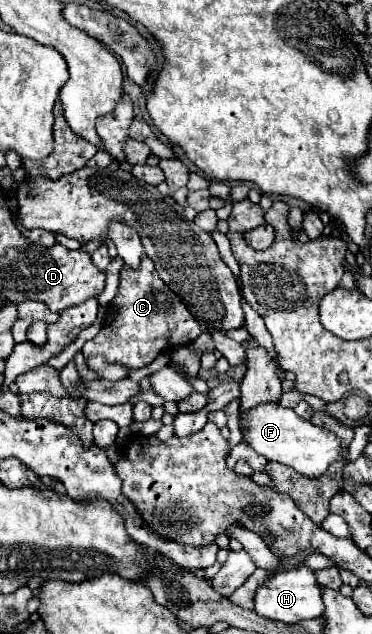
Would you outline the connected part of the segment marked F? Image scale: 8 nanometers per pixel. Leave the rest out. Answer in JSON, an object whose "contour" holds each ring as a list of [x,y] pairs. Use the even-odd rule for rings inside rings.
{"contour":[[[281,405],[257,407],[257,411],[253,411],[253,419],[249,419],[249,423],[241,423],[241,431],[243,441],[247,441],[259,455],[267,457],[269,461],[293,467],[297,473],[309,479],[319,479],[327,473],[329,465],[339,459],[347,461],[347,447],[343,447],[343,441],[335,433],[301,419],[293,409],[285,409]]]}

